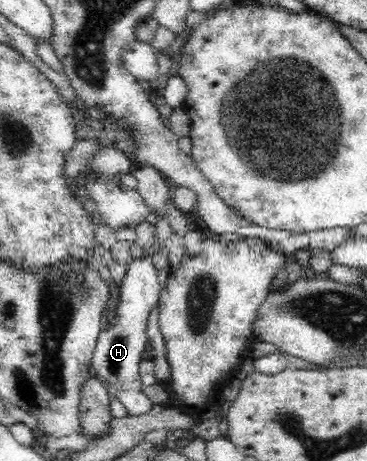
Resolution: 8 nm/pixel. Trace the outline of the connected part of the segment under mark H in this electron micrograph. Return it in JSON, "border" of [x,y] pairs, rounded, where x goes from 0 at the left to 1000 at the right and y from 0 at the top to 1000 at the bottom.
{"border":[[[392,544],[392,553],[346,575],[346,590],[332,618],[324,623],[322,664],[311,672],[311,685],[286,718],[270,722],[264,746],[248,772],[248,805],[259,805],[289,831],[305,831],[316,839],[322,868],[343,885],[343,902],[384,902],[401,898],[420,874],[392,857],[384,846],[376,796],[387,783],[387,766],[403,744],[398,725],[398,696],[403,679],[431,655],[431,601],[417,577],[409,544]]]}

